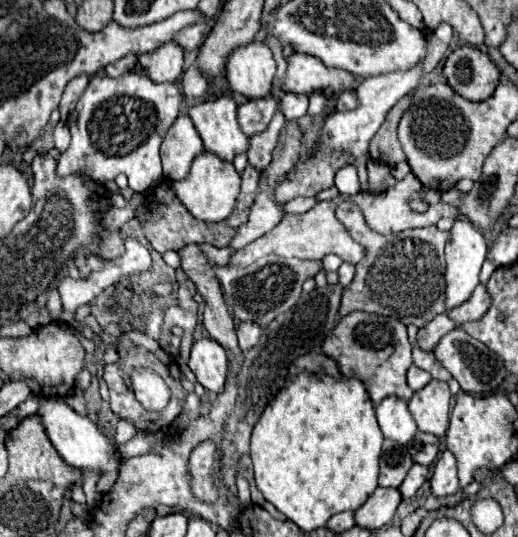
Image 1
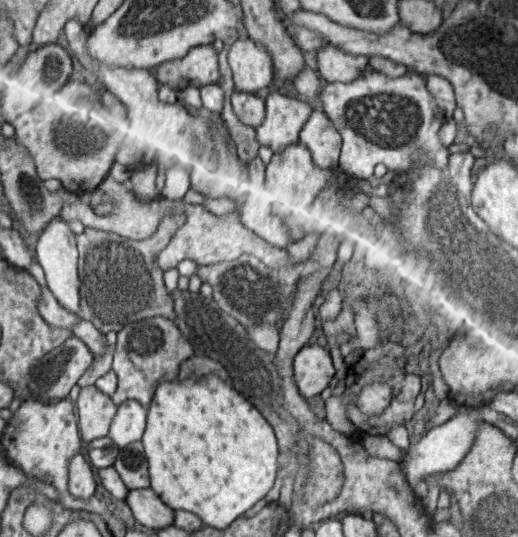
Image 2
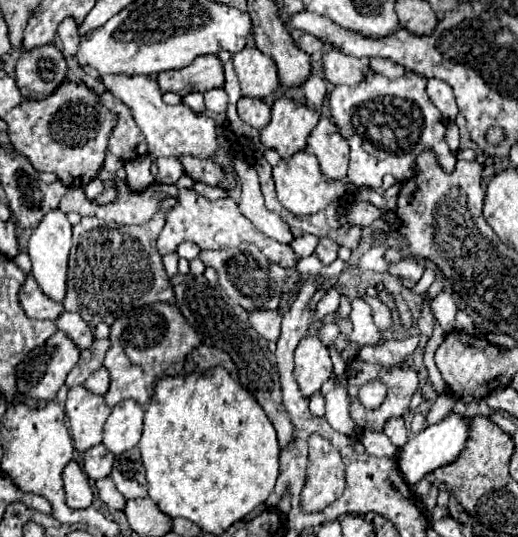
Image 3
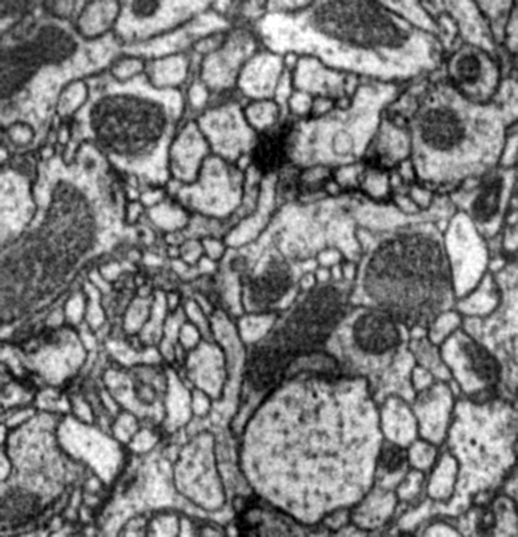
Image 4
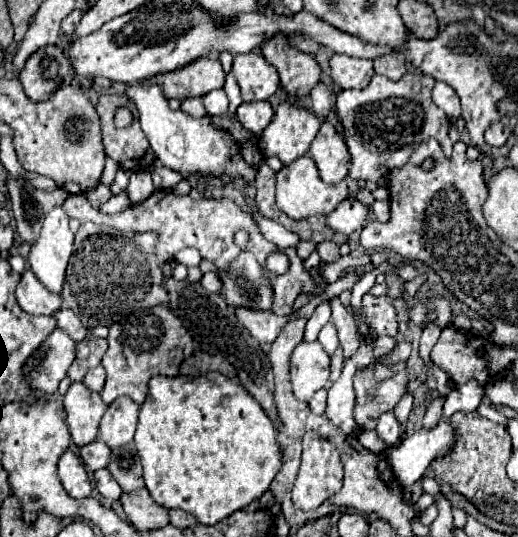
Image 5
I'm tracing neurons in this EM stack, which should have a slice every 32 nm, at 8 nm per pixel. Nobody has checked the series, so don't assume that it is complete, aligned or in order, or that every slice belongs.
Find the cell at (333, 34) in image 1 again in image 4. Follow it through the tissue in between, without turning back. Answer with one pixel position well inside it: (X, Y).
(347, 33)

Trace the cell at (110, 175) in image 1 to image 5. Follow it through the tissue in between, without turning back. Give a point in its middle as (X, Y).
(384, 124)

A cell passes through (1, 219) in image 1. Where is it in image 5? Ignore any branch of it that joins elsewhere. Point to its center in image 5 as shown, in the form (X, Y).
(517, 208)

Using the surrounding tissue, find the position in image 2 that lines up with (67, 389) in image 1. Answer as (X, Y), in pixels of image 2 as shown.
(456, 399)

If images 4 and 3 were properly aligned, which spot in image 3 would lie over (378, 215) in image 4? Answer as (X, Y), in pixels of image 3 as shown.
(138, 208)

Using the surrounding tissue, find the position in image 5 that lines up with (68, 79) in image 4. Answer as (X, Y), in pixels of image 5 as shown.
(449, 79)

